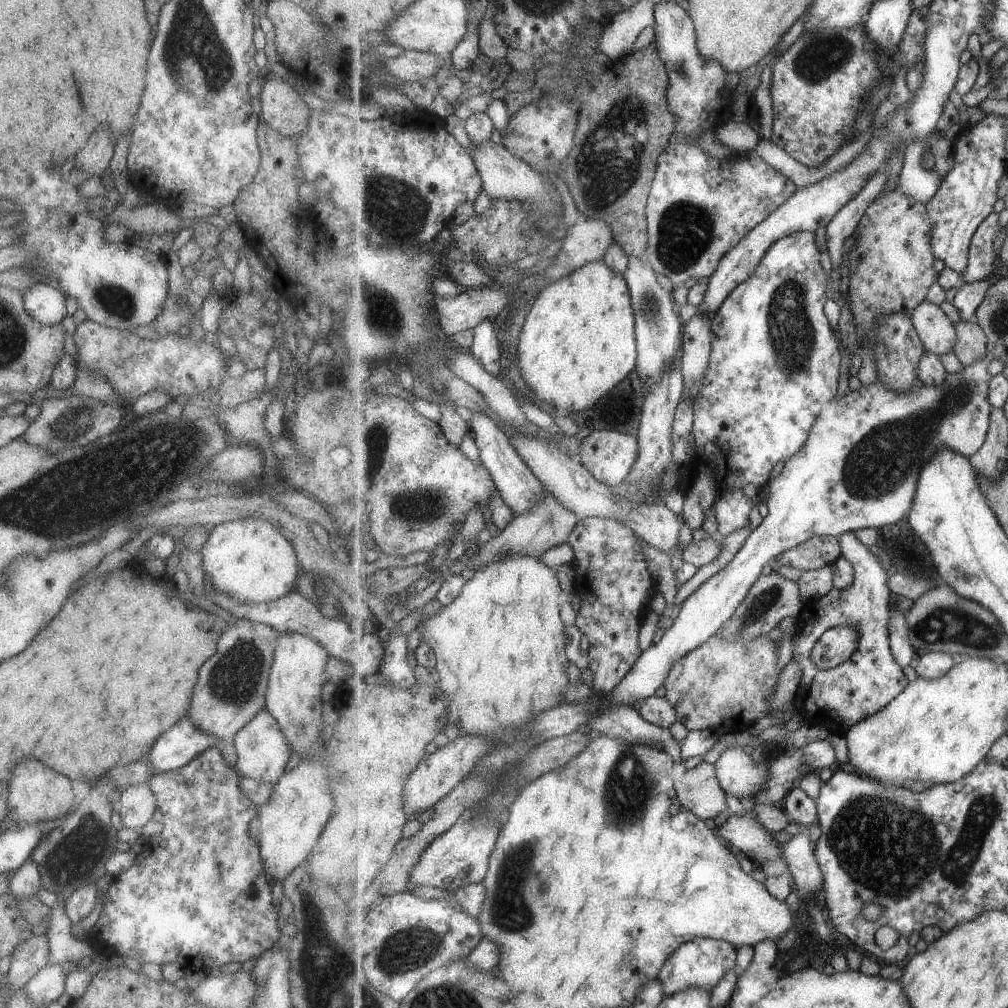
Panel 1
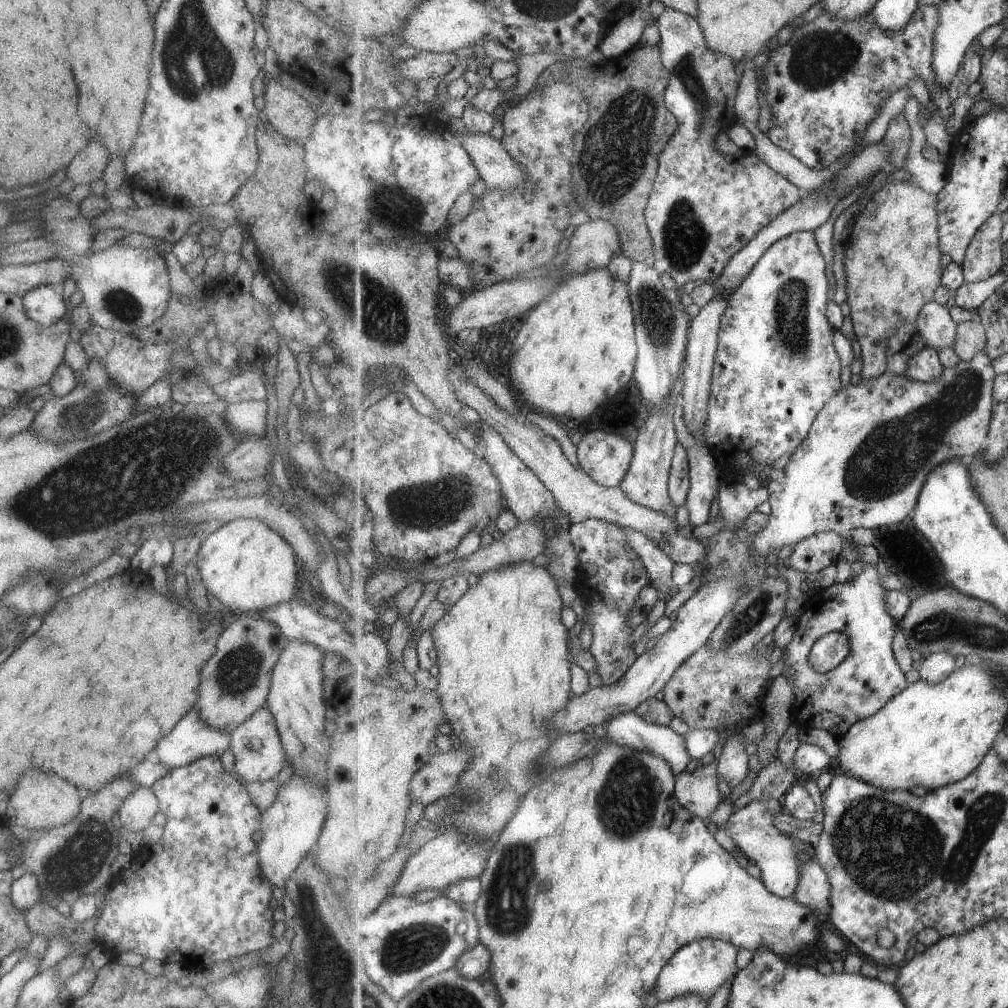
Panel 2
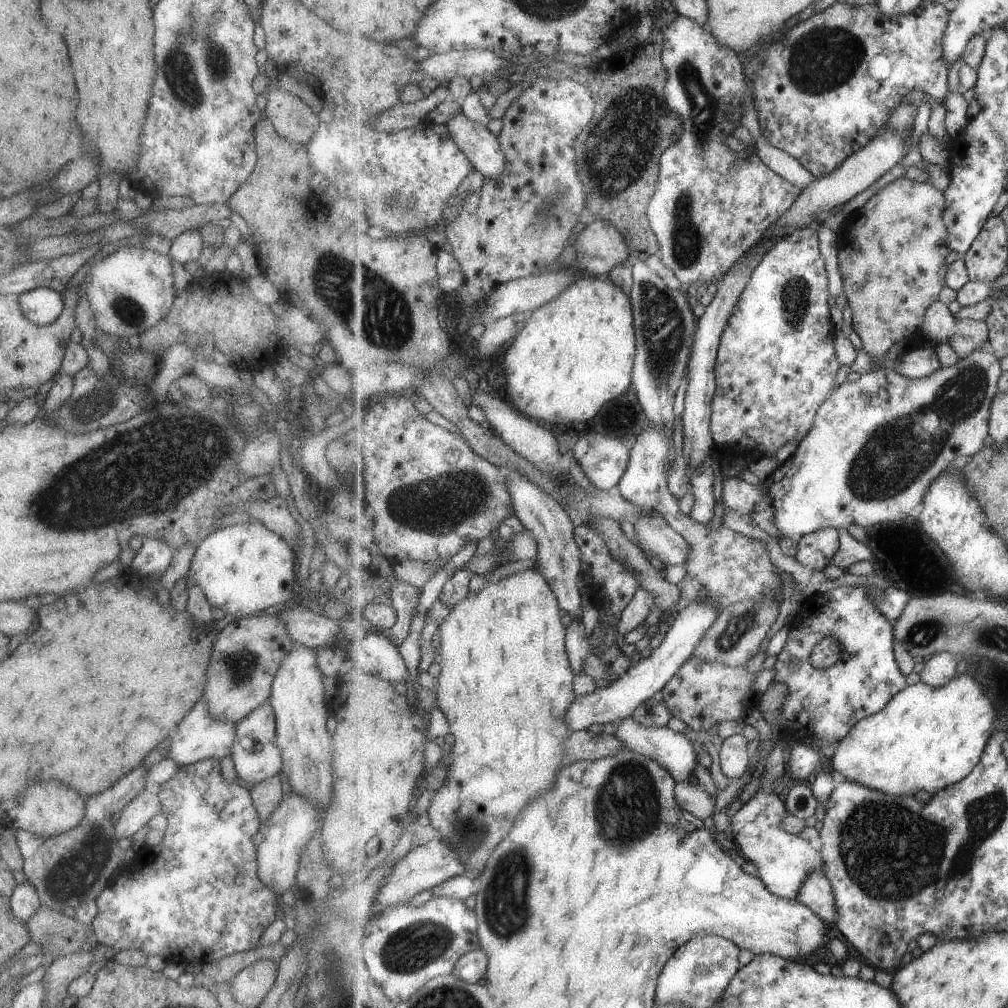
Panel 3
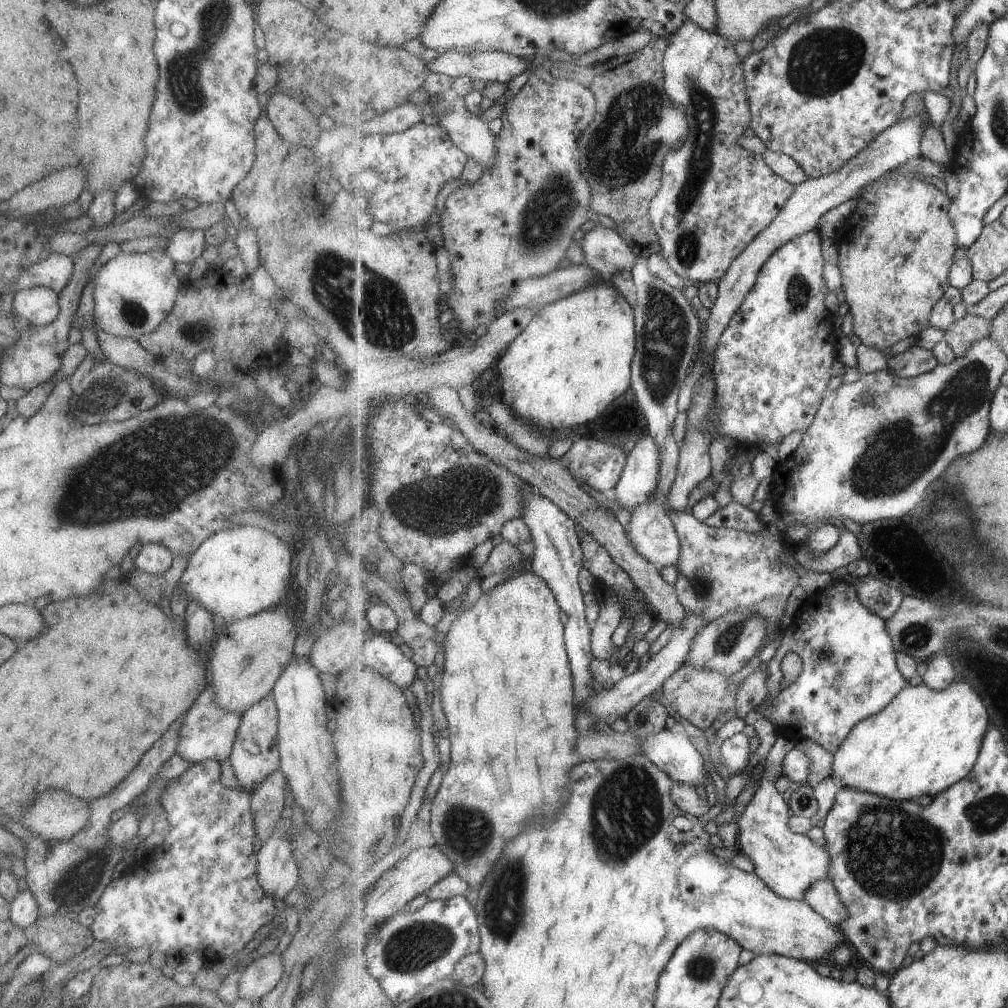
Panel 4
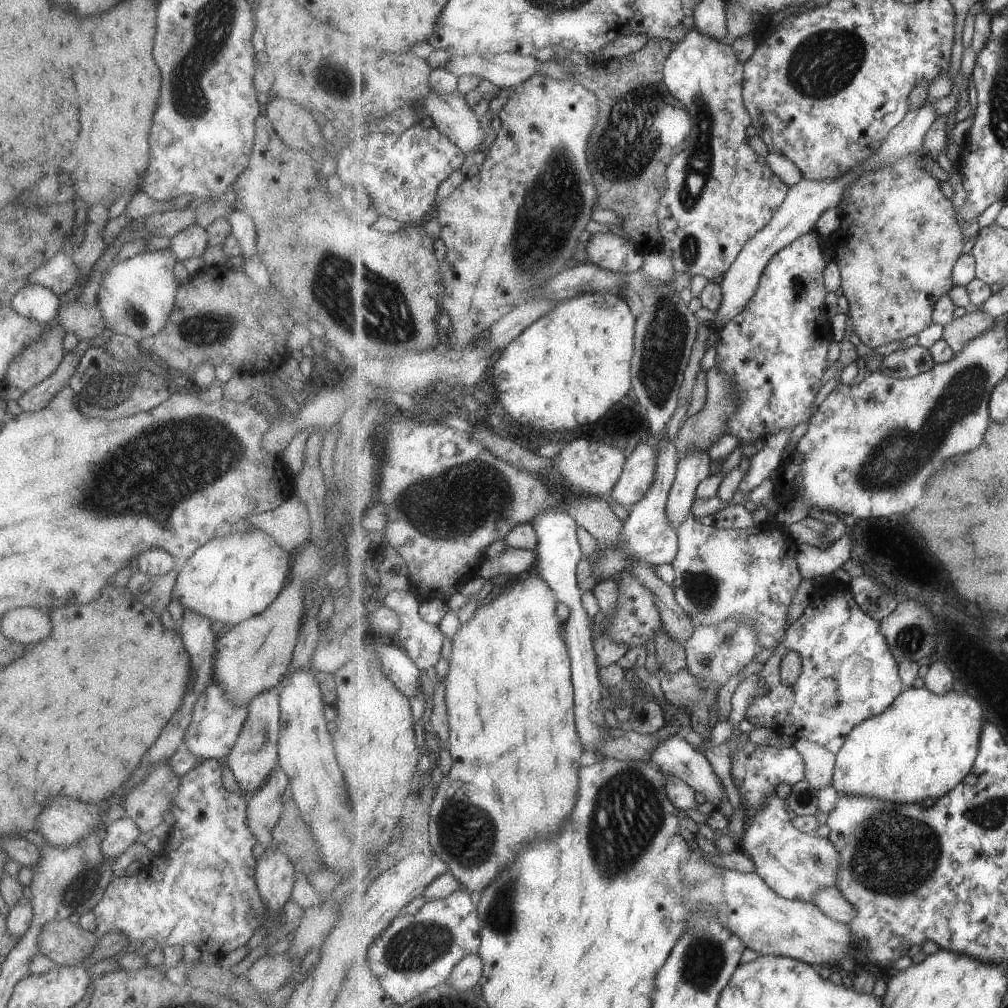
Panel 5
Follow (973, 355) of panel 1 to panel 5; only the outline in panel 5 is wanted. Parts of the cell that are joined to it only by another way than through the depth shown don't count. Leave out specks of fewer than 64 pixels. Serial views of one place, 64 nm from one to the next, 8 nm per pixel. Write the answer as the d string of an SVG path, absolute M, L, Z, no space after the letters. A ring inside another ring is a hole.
M972 308L961 318L953 320L951 324L944 327L943 339L949 342L956 354L961 353L967 348L969 342L989 330L989 328L993 328L995 322L995 318L989 316L987 312Z

